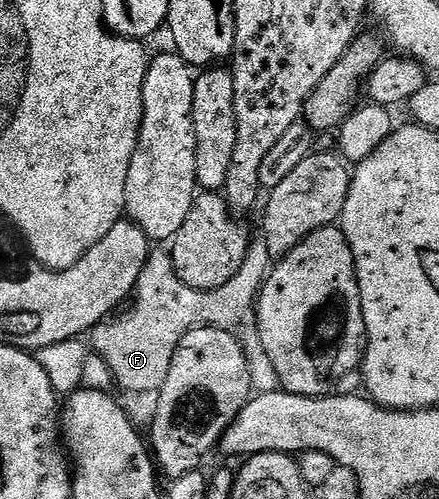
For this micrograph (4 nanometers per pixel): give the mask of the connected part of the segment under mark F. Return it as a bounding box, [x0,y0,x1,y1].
[94,240,273,392]

